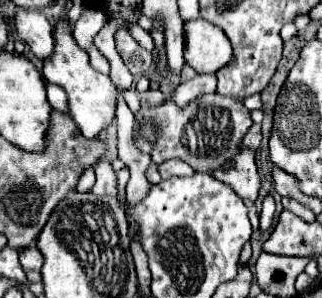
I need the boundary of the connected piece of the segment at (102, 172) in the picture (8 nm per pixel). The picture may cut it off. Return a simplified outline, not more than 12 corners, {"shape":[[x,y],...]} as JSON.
{"shape":[[107,161],[95,165],[97,181],[89,193],[117,197],[117,175]]}

